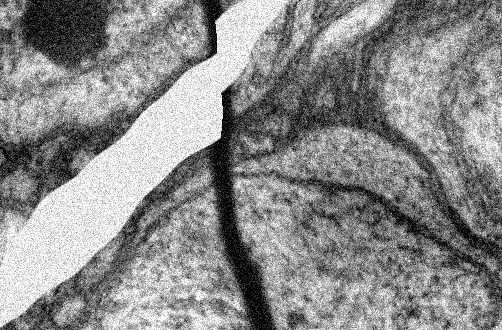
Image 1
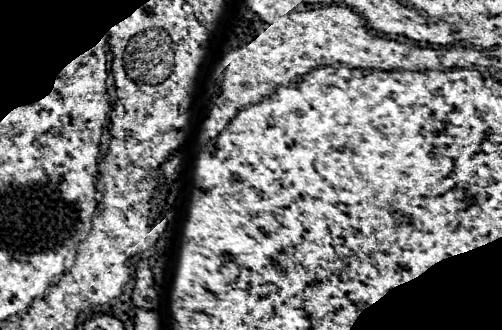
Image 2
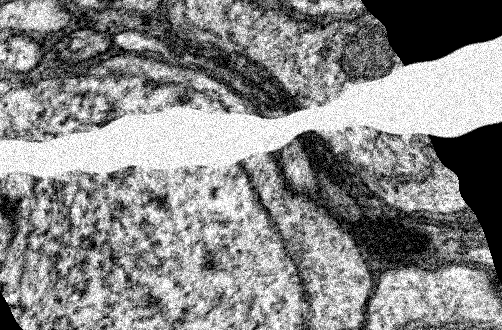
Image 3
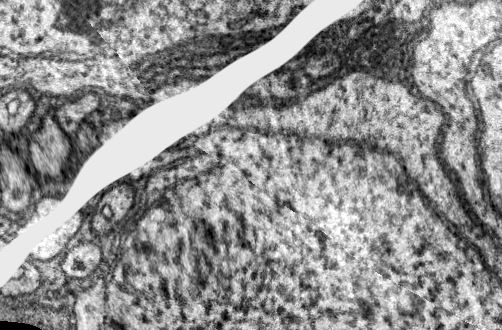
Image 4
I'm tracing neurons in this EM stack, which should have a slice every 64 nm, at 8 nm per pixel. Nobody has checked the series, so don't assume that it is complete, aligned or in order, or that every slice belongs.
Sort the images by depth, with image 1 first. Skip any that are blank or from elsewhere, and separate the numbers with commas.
1, 2, 4, 3

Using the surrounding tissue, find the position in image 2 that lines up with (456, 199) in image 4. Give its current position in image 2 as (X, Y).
(410, 50)

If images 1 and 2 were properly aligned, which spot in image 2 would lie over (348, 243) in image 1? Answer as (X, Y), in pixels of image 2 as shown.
(334, 120)

